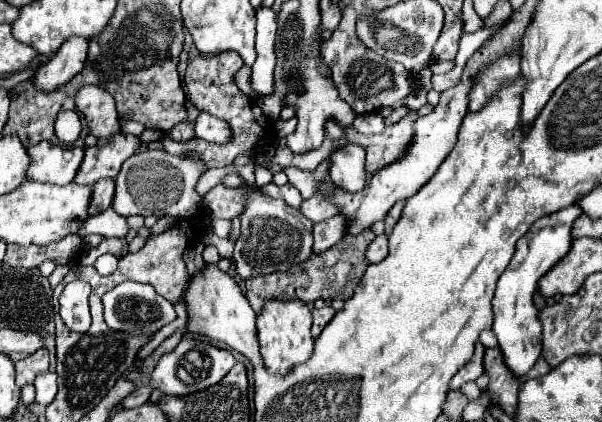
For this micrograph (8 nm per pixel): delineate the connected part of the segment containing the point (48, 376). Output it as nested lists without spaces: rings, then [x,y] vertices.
[[[46,372],[46,374],[40,374],[34,382],[36,386],[36,402],[42,404],[42,406],[48,406],[56,392],[58,392],[58,386],[56,386],[56,374],[54,372]]]

